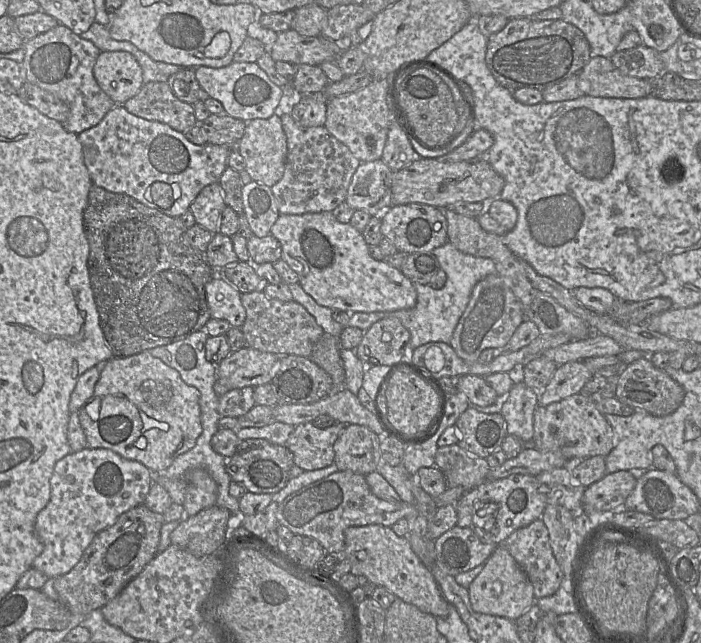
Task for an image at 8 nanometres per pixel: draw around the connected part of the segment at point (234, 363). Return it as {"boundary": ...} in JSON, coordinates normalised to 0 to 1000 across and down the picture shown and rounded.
{"boundary":[[[350,538],[330,547],[310,568],[310,589],[325,607],[385,596],[398,555],[401,554]]]}

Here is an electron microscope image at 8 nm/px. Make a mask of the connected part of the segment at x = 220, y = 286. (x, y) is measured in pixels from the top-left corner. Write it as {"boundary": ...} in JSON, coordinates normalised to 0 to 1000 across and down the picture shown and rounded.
{"boundary":[[[317,420],[294,440],[292,454],[301,493],[344,510],[351,495],[344,456],[318,431]]]}

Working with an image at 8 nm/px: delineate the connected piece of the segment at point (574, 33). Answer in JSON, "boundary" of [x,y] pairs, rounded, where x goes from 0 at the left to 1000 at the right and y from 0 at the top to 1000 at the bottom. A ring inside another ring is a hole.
{"boundary":[[[726,30],[715,48],[696,58],[693,78],[693,100],[706,124],[729,142],[762,137],[773,143],[825,115],[843,89],[832,50],[802,30]]]}

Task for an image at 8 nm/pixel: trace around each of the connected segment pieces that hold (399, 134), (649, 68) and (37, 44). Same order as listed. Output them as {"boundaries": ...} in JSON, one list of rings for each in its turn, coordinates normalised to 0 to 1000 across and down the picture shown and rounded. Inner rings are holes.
{"boundaries":[[[[561,187],[555,194],[545,250],[561,266],[569,266],[601,246],[588,229],[575,196]]],[[[919,68],[879,79],[872,93],[874,101],[894,118],[932,123],[949,110],[942,82]]],[[[83,37],[70,48],[37,62],[34,76],[31,104],[36,124],[73,143],[98,165],[98,182],[90,191],[96,204],[111,210],[138,194],[163,166],[163,157],[144,138],[134,120],[133,106],[144,79],[130,64]]]]}

